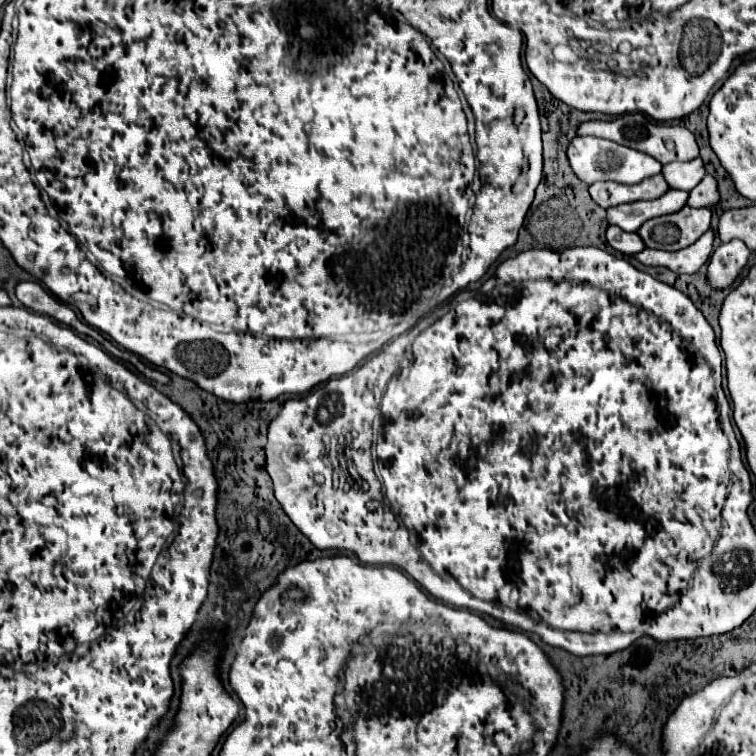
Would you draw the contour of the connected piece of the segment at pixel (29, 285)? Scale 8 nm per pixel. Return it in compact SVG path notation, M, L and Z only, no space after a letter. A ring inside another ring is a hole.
M24 281L16 285L16 297L20 303L36 313L54 317L54 297L36 281Z

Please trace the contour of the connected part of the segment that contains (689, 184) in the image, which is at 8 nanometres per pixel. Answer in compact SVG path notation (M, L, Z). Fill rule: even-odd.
M696 157L696 159L686 161L686 163L680 163L680 161L668 163L668 165L664 165L662 173L664 173L664 179L668 181L670 189L690 191L702 181L702 177L706 175L706 169L704 169L702 159Z

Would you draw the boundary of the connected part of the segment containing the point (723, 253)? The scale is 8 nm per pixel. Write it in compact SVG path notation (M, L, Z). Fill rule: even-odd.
M732 239L730 243L720 243L708 263L708 273L706 273L708 283L712 287L724 289L738 277L738 273L748 263L748 257L750 257L750 249L746 247L744 241Z

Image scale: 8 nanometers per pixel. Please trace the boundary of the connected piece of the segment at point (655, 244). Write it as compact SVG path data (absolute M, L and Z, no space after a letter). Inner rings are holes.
M686 205L676 213L648 219L638 229L638 235L650 249L676 251L696 243L710 229L710 219L712 211L708 207Z

